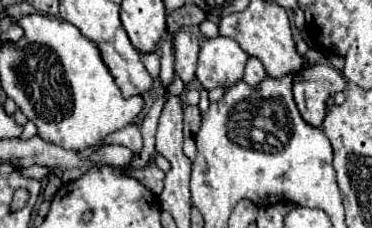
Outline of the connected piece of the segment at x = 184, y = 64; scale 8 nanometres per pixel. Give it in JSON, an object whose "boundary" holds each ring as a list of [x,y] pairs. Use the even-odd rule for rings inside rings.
{"boundary":[[[179,31],[173,39],[175,43],[175,73],[181,77],[185,87],[195,79],[197,57],[199,57],[199,39],[189,31]]]}

